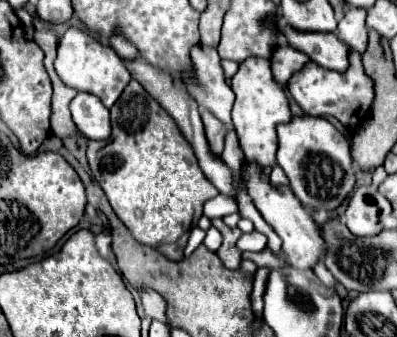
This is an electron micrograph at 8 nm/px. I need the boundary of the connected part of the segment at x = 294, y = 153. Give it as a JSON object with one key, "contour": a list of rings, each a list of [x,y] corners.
{"contour":[[[292,117],[288,123],[278,125],[278,155],[276,163],[284,169],[290,189],[300,199],[302,205],[310,209],[326,209],[334,211],[352,191],[354,187],[354,173],[352,173],[352,159],[346,135],[336,129],[324,117]]]}

